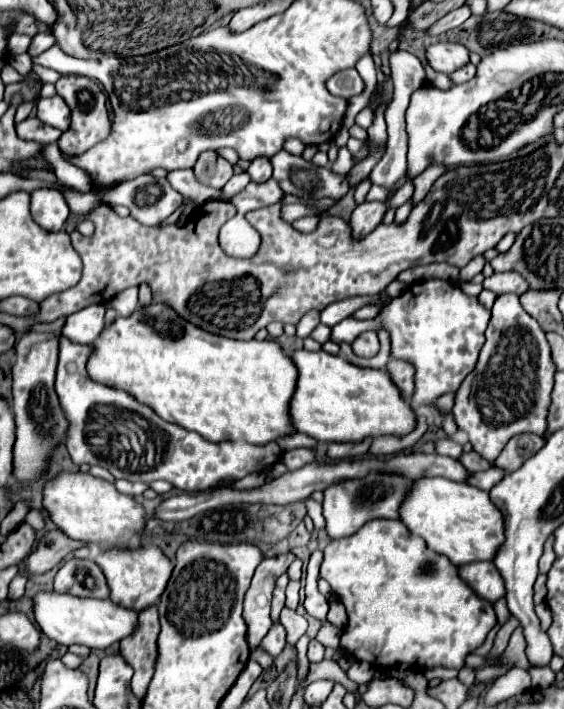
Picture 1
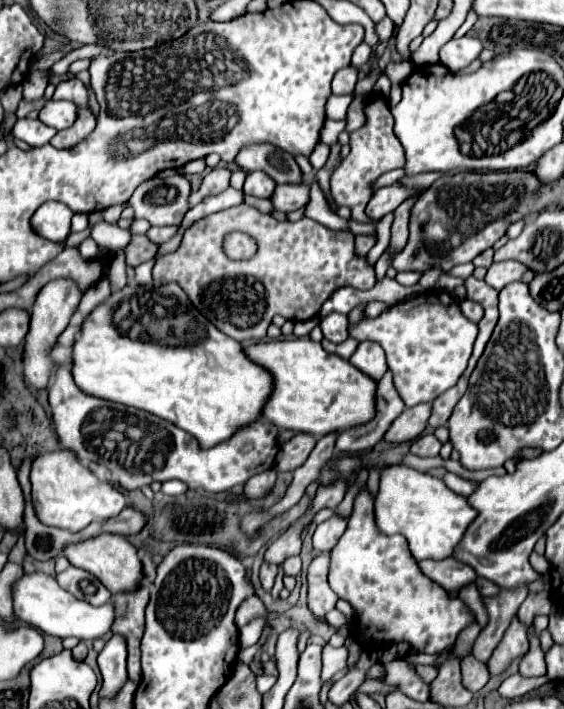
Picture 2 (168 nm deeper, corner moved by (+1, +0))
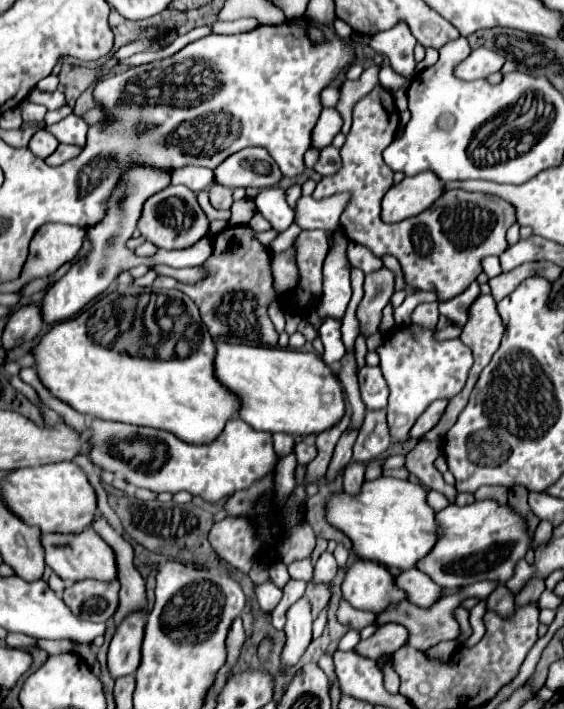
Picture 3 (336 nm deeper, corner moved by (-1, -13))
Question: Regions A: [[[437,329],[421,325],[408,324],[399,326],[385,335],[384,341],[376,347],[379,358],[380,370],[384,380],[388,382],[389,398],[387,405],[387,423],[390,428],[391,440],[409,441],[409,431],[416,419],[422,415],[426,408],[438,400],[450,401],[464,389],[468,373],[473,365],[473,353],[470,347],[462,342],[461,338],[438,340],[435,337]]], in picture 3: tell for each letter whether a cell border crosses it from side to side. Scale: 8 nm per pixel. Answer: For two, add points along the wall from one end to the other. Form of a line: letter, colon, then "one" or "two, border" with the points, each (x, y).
A: one

